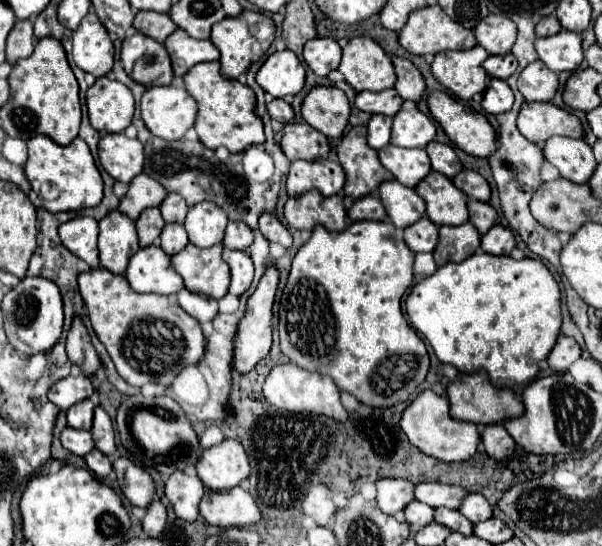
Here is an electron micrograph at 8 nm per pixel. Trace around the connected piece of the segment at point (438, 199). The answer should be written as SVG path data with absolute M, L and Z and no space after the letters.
M439 172L427 174L417 186L417 194L425 200L427 204L427 216L431 222L437 226L447 224L447 226L459 226L457 222L451 220L467 220L467 196L461 194L453 186L451 180L447 180Z

